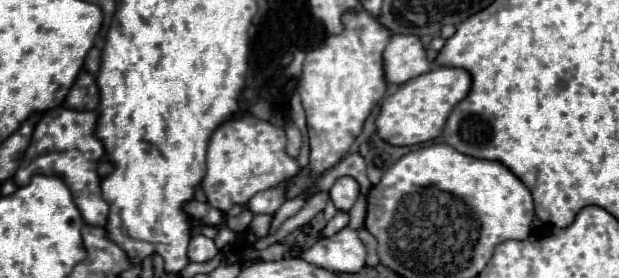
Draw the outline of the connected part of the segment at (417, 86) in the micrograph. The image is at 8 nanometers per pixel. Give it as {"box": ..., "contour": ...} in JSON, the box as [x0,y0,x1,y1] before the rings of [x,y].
{"box":[377,68,471,146],"contour":[[[435,68],[405,84],[381,104],[381,114],[377,118],[377,132],[383,140],[393,146],[413,146],[437,138],[443,132],[445,120],[453,106],[461,102],[471,90],[471,74],[463,68]]]}

